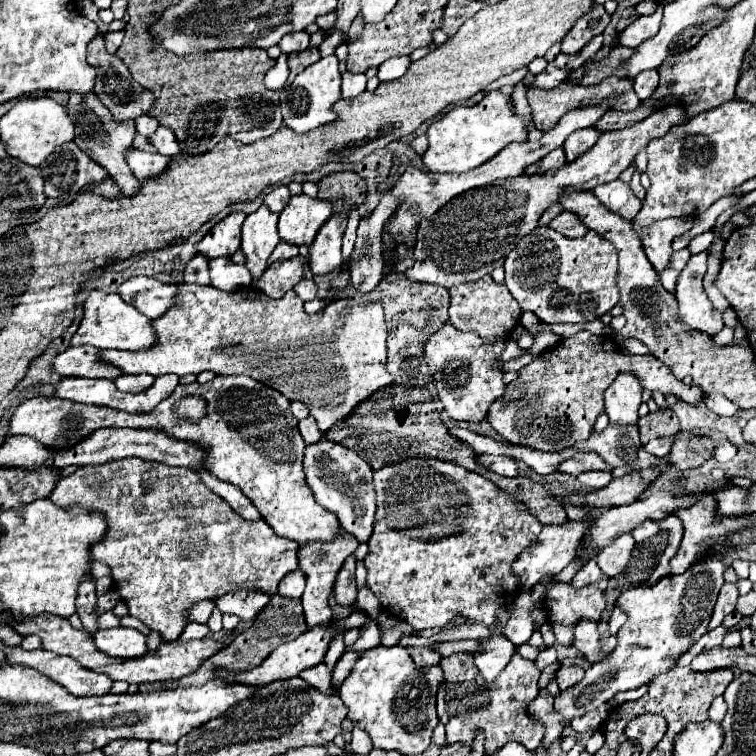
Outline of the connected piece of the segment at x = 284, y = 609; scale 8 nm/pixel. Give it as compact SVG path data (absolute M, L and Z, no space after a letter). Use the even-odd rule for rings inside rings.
M273 595L271 601L261 609L261 613L255 617L253 625L239 633L231 645L223 647L221 651L217 651L217 655L209 657L197 671L177 679L177 681L167 681L167 683L143 683L139 685L141 691L153 691L153 689L175 689L175 687L193 687L193 685L205 685L209 681L209 673L213 669L229 669L229 671L247 671L257 667L277 645L293 641L295 637L299 637L303 631L307 631L305 627L305 619L303 619L303 607L301 607L301 599L289 599L289 597L281 597L281 595Z

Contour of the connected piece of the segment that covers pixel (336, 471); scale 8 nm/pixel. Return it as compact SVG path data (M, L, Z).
M321 439L317 445L305 447L303 471L309 489L317 503L321 503L331 513L339 515L339 523L343 529L357 537L359 543L365 543L373 531L373 515L375 515L375 489L373 489L373 469L365 459L361 459L355 451L341 447L339 443Z

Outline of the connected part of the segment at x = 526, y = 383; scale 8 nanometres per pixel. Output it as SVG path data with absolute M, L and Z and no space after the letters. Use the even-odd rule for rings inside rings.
M579 331L519 369L519 377L507 385L505 395L489 407L487 419L493 429L513 445L551 453L569 449L593 433L595 419L603 413L603 393L619 373L633 373L641 387L651 393L675 393L687 403L703 399L699 387L675 379L653 355L627 355L611 337Z

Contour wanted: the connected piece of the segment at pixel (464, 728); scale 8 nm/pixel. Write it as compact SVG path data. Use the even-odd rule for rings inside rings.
M453 653L451 657L441 659L441 669L445 673L445 681L441 683L437 693L437 715L447 729L447 743L471 745L475 729L481 729L485 733L485 753L493 753L507 741L523 743L529 751L535 751L535 747L541 743L545 727L531 723L525 713L527 705L539 693L537 681L541 671L533 661L513 655L511 663L499 673L493 683L487 683L463 653Z

